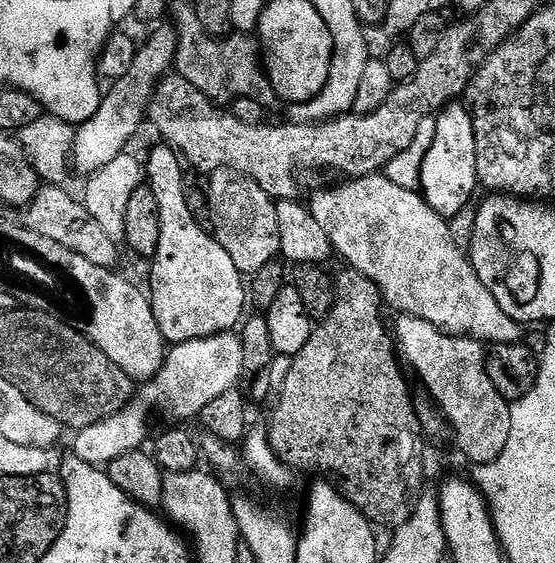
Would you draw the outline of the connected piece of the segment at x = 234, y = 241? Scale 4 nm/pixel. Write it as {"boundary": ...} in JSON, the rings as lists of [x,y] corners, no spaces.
{"boundary":[[[222,168],[210,173],[207,184],[207,208],[211,211],[210,231],[216,240],[233,258],[233,266],[250,278],[254,272],[261,270],[269,261],[280,255],[281,226],[277,222],[276,201],[272,200],[253,178],[243,172]]]}

